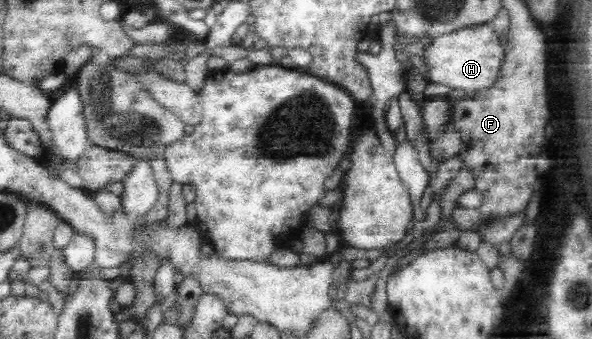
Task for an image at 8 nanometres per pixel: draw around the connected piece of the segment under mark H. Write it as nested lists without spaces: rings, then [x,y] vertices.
[[[485,23],[433,37],[432,42],[423,48],[423,59],[431,82],[450,86],[454,94],[477,92],[493,86],[497,80],[501,62],[505,58],[503,46],[504,42],[493,31],[493,25]]]

